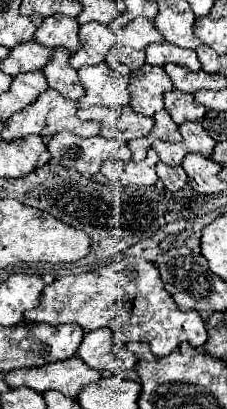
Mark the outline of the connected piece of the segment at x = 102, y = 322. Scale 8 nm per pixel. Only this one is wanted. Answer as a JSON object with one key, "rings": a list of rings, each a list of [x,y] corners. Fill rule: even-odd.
{"rings":[[[121,257],[119,261],[97,267],[89,273],[55,279],[43,289],[41,303],[35,309],[25,311],[25,319],[49,325],[77,323],[85,331],[111,327],[117,345],[145,341],[157,357],[169,355],[183,341],[189,341],[193,347],[201,347],[209,337],[203,317],[197,311],[177,309],[177,303],[165,291],[165,285],[161,285],[157,267],[139,257]]]}

